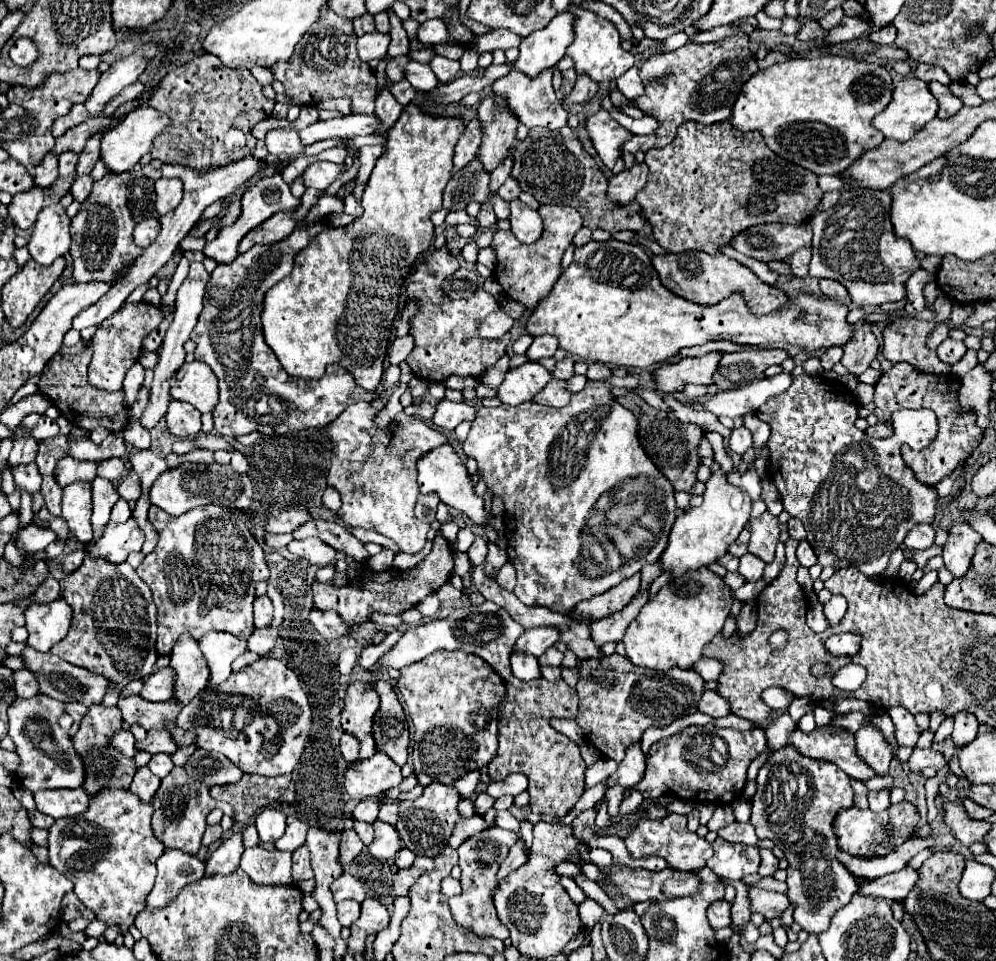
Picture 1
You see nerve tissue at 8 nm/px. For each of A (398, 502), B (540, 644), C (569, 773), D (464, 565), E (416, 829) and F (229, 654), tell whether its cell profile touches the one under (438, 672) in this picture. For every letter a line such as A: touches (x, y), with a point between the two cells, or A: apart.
A: apart
B: apart
C: touches (499, 724)
D: apart
E: touches (440, 783)
F: apart

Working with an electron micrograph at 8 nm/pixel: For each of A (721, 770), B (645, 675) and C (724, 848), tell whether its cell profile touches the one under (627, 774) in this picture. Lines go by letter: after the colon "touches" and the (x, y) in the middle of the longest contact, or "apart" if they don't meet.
A: touches (644, 771)
B: touches (626, 750)
C: apart

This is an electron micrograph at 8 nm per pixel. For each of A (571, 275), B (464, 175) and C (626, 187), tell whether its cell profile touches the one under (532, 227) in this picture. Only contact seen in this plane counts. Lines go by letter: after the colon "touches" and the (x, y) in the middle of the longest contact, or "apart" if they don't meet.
A: apart
B: touches (509, 210)
C: apart

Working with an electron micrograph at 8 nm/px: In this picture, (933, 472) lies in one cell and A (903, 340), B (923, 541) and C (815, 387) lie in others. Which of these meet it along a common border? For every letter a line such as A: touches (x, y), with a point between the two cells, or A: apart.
A: touches (921, 370)
B: apart
C: touches (912, 469)

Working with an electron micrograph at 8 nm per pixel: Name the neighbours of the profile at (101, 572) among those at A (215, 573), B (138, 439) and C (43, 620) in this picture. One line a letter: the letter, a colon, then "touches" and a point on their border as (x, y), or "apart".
A: touches (154, 605)
B: apart
C: touches (70, 622)

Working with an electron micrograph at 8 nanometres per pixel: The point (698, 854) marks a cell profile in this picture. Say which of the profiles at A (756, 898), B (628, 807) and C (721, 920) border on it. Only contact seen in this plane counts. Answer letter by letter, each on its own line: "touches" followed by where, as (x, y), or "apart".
A: apart
B: touches (630, 813)
C: apart

